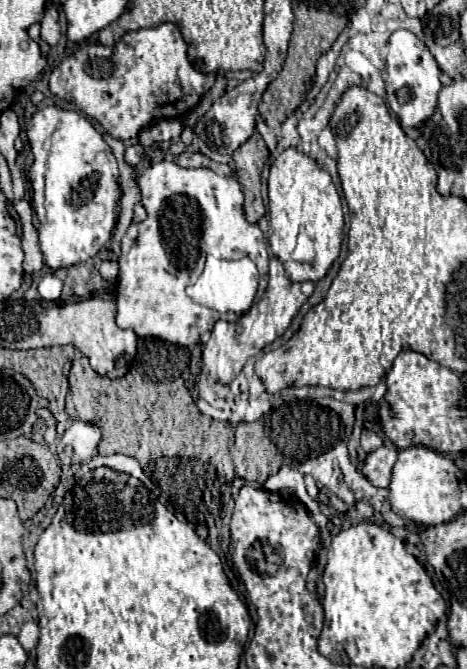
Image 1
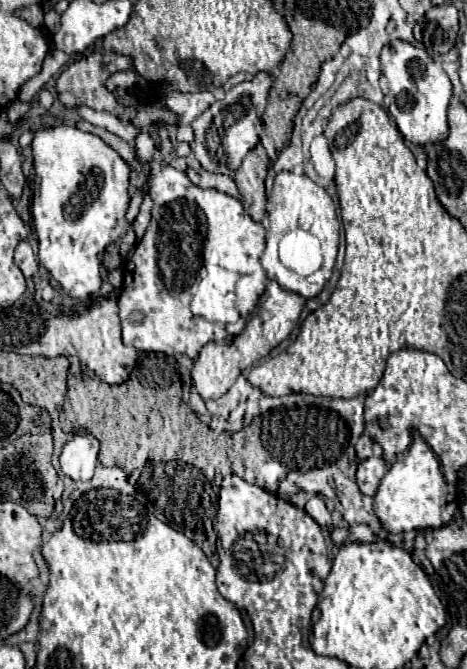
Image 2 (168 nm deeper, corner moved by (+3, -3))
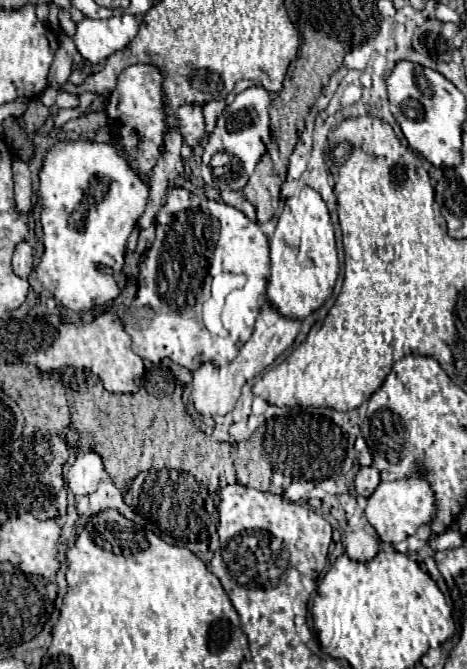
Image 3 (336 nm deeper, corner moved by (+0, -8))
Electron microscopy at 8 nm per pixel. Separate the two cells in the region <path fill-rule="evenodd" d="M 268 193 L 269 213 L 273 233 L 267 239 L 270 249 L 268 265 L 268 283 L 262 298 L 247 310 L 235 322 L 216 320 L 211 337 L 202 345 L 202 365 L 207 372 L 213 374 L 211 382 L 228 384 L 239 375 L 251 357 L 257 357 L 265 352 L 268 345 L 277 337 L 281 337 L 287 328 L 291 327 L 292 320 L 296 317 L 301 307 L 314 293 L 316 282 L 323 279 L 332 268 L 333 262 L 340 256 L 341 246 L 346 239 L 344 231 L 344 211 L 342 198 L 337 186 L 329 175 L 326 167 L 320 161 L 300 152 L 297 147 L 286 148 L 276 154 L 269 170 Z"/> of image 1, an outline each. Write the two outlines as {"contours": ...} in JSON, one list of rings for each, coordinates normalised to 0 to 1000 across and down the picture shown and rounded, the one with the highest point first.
{"contours":[[[[636,220],[612,221],[591,230],[576,254],[574,288],[576,318],[585,348],[572,357],[578,378],[589,381],[608,398],[610,411],[625,422],[655,419],[677,423],[702,410],[713,392],[728,383],[730,368],[741,357],[737,345],[737,315],[732,314],[732,296],[722,278],[704,262],[698,250],[685,241],[642,227]]],[[[578,381],[574,396],[574,423],[561,445],[529,463],[503,481],[463,478],[452,504],[433,516],[433,546],[443,556],[456,559],[452,571],[488,574],[512,561],[537,534],[550,534],[567,526],[574,516],[593,504],[602,504],[615,490],[623,489],[645,459],[672,438],[677,423],[670,420],[625,422],[610,411],[608,398],[589,381]]]]}

